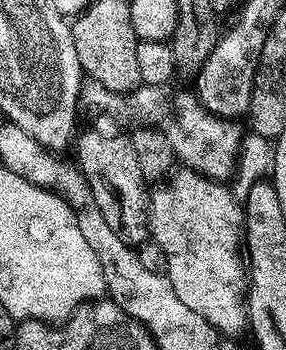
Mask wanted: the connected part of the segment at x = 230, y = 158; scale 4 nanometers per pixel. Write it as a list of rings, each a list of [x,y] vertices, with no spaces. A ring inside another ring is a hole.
[[[173,85],[139,86],[142,98],[150,98],[150,106],[146,106],[145,117],[162,129],[168,136],[168,144],[172,144],[175,159],[182,158],[187,167],[198,171],[208,178],[226,180],[236,170],[236,163],[244,137],[243,131],[233,130],[233,125],[223,119],[207,114],[198,103],[197,97],[189,89],[174,91]]]

